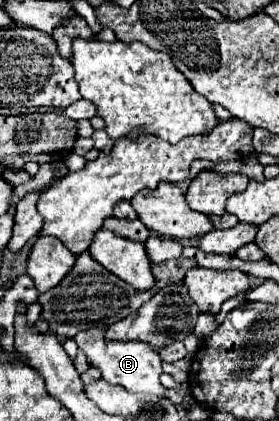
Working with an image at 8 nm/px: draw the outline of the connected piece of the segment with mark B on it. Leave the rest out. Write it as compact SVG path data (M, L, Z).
M86 330L80 332L74 340L78 346L86 352L88 362L96 368L102 370L102 378L110 384L118 384L126 390L138 392L138 394L150 394L150 396L164 396L164 386L160 384L160 374L162 374L162 360L158 352L150 350L148 344L144 342L106 342L104 340L106 330Z

